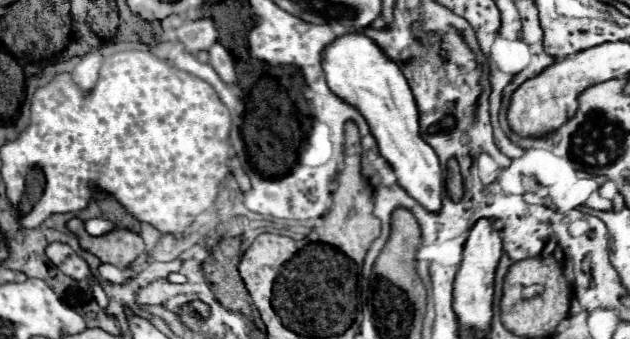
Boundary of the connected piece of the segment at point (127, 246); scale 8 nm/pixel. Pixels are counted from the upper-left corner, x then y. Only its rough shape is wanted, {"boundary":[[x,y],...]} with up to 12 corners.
{"boundary":[[78,218],[68,228],[104,264],[128,268],[142,252],[136,232],[114,230],[94,238]]}

